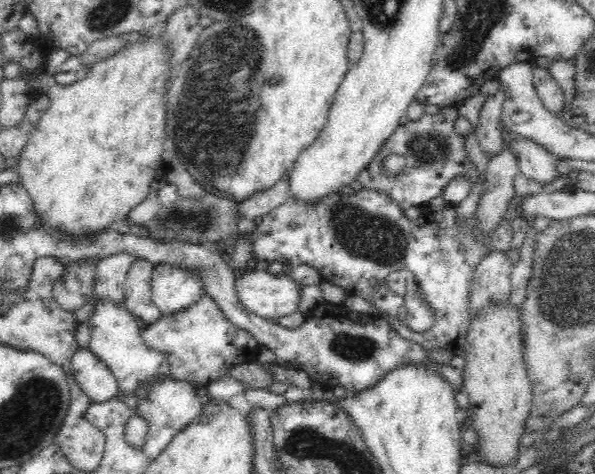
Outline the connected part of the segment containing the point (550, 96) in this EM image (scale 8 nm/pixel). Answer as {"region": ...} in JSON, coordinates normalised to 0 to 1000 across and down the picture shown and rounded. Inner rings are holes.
{"region":[[[896,139],[896,179],[911,222],[931,243],[950,224],[950,200],[938,173],[924,158],[919,143]]]}

